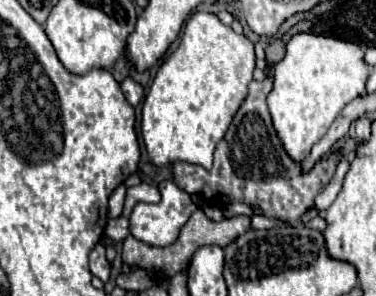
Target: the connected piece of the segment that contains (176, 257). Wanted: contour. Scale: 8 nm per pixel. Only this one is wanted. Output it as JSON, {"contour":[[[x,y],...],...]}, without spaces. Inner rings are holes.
{"contour":[[[197,208],[197,210],[189,216],[189,220],[183,224],[183,228],[179,230],[179,238],[177,238],[173,244],[169,244],[169,246],[165,246],[165,248],[157,248],[157,246],[145,244],[145,242],[141,242],[141,240],[137,240],[137,238],[133,238],[133,236],[127,236],[127,238],[123,240],[121,258],[123,258],[123,262],[125,262],[129,268],[151,270],[151,272],[157,272],[157,276],[175,276],[177,272],[181,272],[181,270],[189,264],[189,260],[191,260],[191,256],[193,256],[193,252],[195,252],[197,248],[201,248],[201,246],[205,246],[205,244],[217,244],[217,246],[225,248],[231,240],[235,240],[235,236],[241,236],[241,234],[247,232],[247,230],[249,230],[249,216],[235,216],[235,218],[223,220],[223,222],[211,222],[211,220],[203,214],[203,210]]]}

